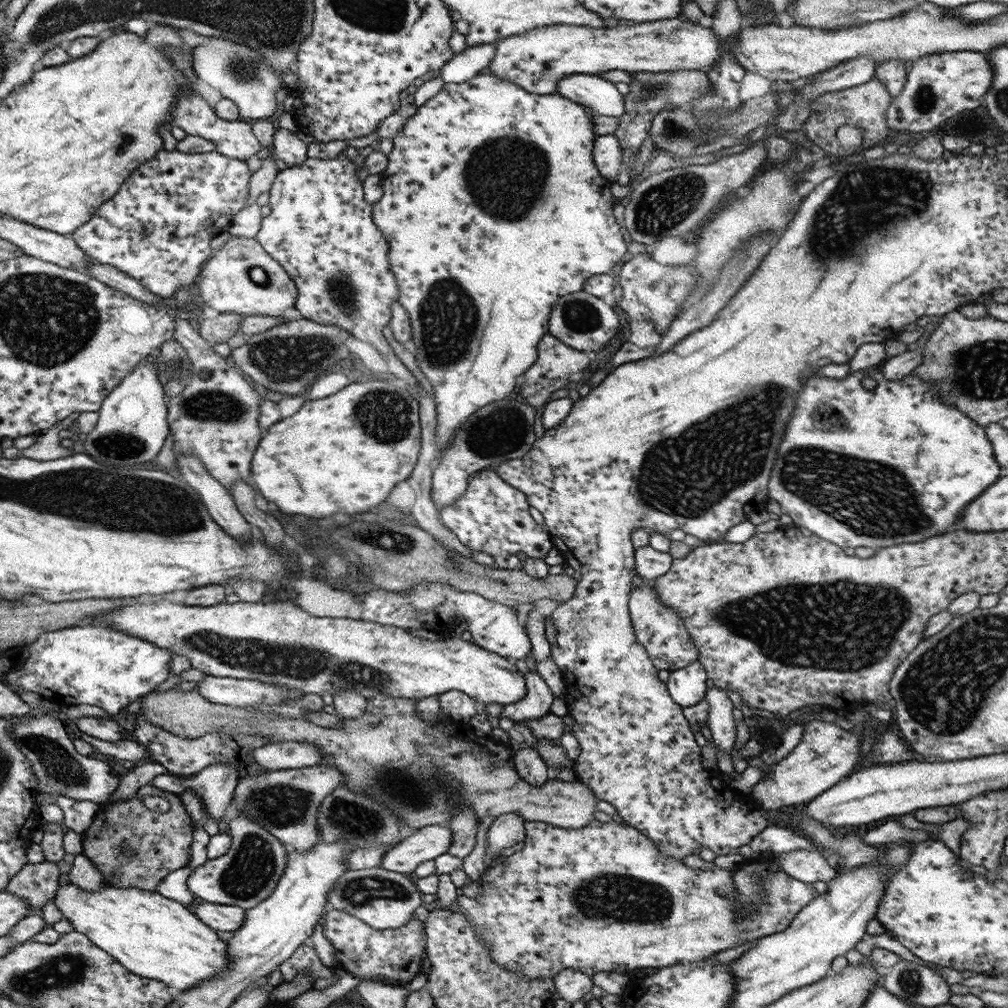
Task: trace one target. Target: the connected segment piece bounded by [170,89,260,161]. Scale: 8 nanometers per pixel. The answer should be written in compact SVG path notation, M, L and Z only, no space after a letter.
M190 89L190 91L182 91L177 94L177 106L173 108L172 125L182 128L186 135L198 136L206 138L216 143L216 151L222 153L227 158L238 158L246 161L250 156L254 156L260 150L260 144L256 140L256 136L250 130L250 124L246 121L236 120L235 122L227 122L221 116L217 115L216 108L212 108L208 102L198 92Z

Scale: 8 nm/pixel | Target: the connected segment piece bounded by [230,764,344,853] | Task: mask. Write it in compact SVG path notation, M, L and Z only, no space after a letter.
M320 764L306 768L270 770L262 774L248 774L239 778L234 792L232 812L242 811L258 825L266 827L270 834L277 835L289 848L306 853L320 841L316 811L322 799L337 789L344 780L344 773L336 767Z

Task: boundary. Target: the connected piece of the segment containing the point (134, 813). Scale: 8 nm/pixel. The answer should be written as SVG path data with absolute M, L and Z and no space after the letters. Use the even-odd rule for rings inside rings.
M150 784L140 788L132 798L112 802L96 812L92 824L82 834L82 854L102 871L104 887L157 891L162 878L188 865L195 828L182 796ZM143 796L161 796L168 800L170 809L164 813L151 811L144 805ZM124 846L128 846L131 856L127 856Z

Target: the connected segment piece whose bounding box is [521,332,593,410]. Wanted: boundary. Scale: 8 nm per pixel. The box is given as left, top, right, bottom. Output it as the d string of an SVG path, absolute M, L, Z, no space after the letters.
M549 332L546 333L537 344L538 356L534 365L524 374L524 383L521 385L522 401L532 405L532 407L539 409L546 406L550 402L552 393L560 388L569 388L575 384L575 378L590 366L593 359L588 352L576 350L560 342L556 337Z

